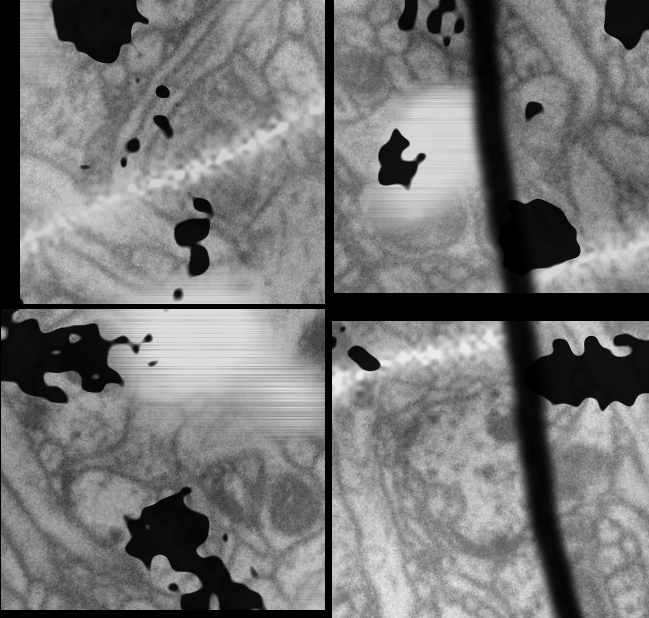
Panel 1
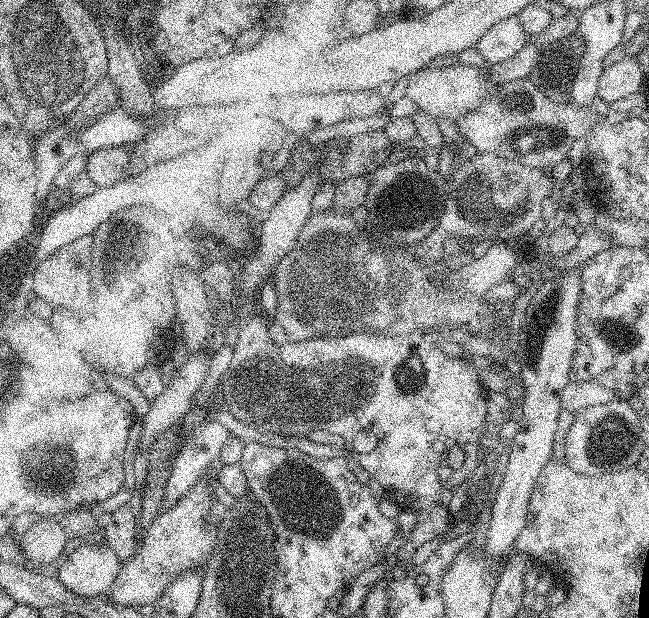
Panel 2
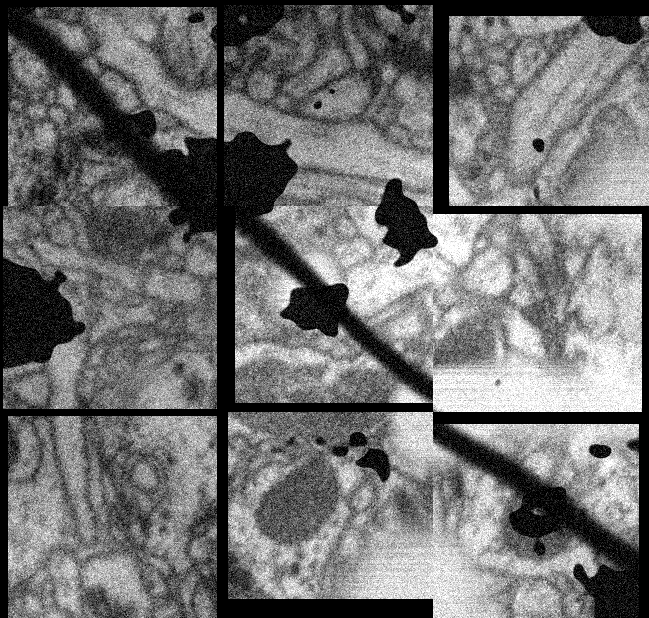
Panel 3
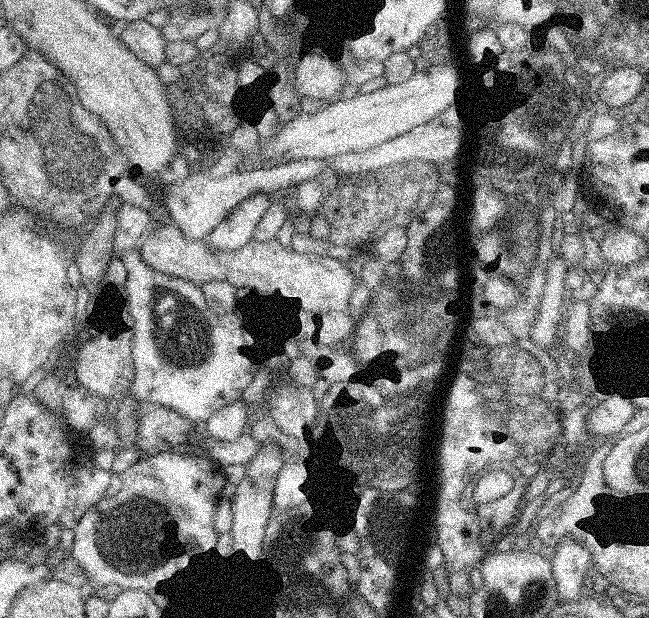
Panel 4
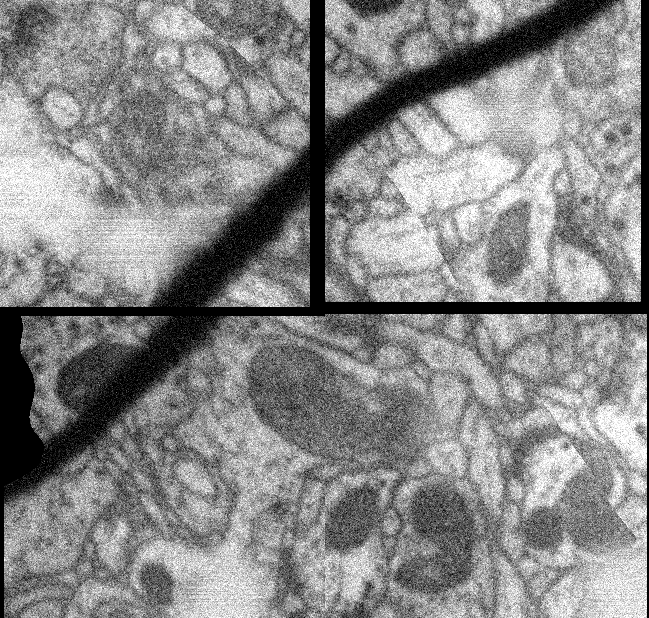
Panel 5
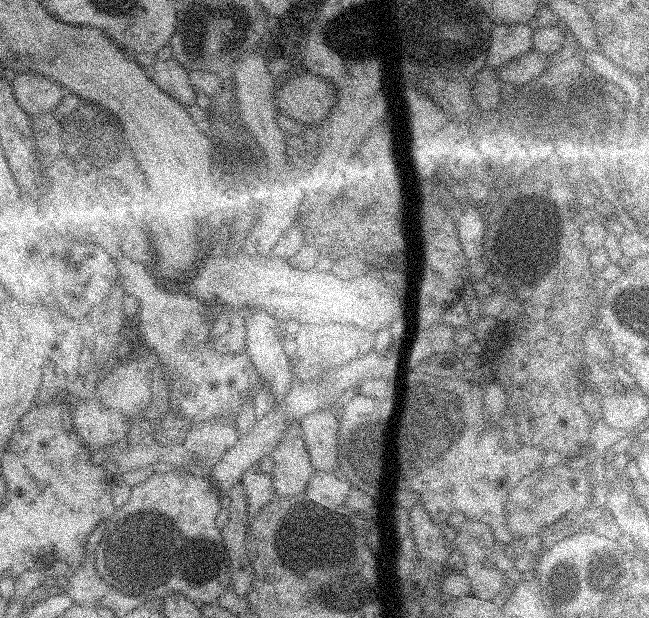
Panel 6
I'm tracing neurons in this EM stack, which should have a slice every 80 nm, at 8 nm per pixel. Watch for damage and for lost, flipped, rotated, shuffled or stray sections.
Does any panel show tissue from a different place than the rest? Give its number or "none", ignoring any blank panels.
none

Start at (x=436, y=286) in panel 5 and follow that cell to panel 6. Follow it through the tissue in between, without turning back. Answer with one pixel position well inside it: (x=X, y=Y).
(x=321, y=349)

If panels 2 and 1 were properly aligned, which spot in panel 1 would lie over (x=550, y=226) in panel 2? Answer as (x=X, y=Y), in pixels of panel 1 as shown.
(x=355, y=240)

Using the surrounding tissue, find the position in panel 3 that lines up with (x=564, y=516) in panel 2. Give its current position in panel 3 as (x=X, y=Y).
(x=27, y=522)

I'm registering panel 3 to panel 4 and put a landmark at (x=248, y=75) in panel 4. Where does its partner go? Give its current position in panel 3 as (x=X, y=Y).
(x=427, y=88)

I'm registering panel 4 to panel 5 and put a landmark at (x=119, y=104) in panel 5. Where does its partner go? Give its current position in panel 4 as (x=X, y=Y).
(x=561, y=85)

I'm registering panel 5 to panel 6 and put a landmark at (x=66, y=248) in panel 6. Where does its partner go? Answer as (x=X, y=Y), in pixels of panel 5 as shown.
(x=618, y=117)

